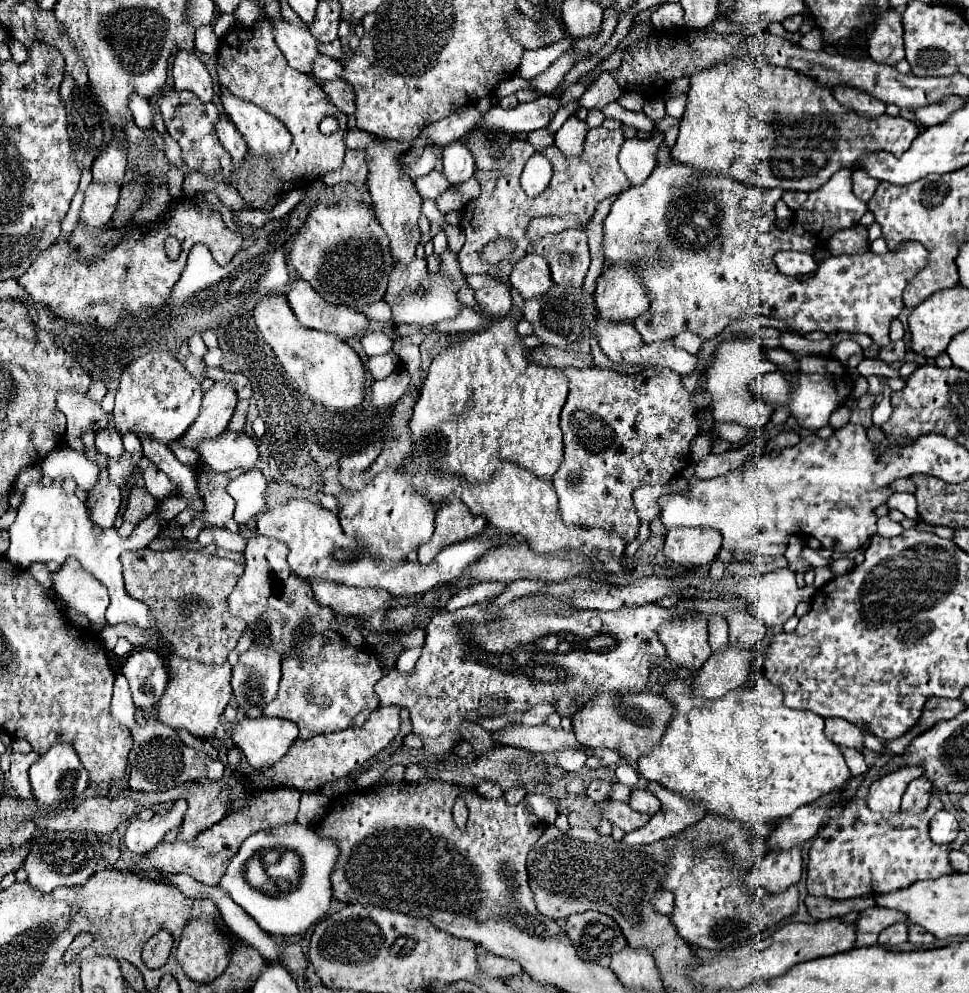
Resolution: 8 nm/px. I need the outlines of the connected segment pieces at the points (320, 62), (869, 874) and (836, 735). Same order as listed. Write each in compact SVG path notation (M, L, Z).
M319 54L315 58L315 62L313 62L313 76L317 80L321 80L321 82L337 80L341 76L341 70L343 68L341 68L341 64L337 60L333 60L329 56L323 56L323 54Z
M935 794L923 816L909 814L873 814L865 800L853 798L839 814L819 830L809 850L807 892L833 900L847 900L865 894L885 894L907 888L917 880L939 878L951 874L947 844L935 844L929 838L929 820L943 802Z
M827 718L825 720L825 734L835 744L851 746L857 750L861 750L861 746L863 746L861 730L857 726L851 726L851 722L841 722L841 718Z

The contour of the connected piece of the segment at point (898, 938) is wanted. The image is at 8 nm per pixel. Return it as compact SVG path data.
M899 922L899 924L893 924L893 926L889 926L887 930L883 930L883 932L879 934L877 944L891 948L891 946L897 946L897 944L901 944L901 942L905 942L905 940L907 940L907 924L905 924L905 922L903 922L903 924Z

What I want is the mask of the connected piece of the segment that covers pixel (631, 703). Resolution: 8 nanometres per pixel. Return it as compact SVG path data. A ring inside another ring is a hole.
M599 694L591 706L577 710L572 720L573 732L583 748L617 748L631 764L651 748L655 748L665 734L665 726L673 714L671 702L657 694Z

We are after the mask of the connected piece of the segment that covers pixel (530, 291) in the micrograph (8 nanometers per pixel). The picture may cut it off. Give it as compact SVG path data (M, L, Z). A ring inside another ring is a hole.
M527 254L523 260L513 264L509 280L525 300L545 294L553 284L547 260L539 254Z

